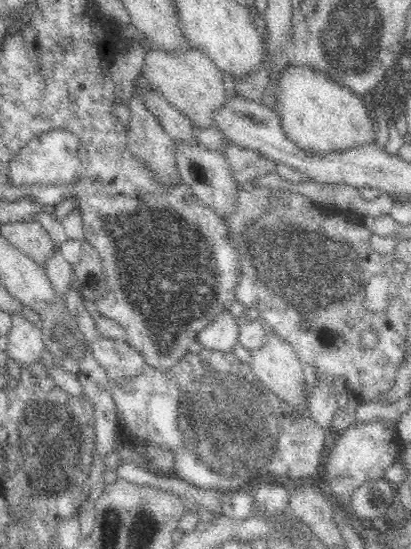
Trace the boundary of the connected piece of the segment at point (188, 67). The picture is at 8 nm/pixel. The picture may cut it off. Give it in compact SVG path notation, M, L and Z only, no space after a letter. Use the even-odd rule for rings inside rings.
M185 45L184 49L165 50L150 46L144 55L141 75L167 100L169 105L179 110L196 129L210 128L211 112L226 98L222 86L222 71L200 49Z

